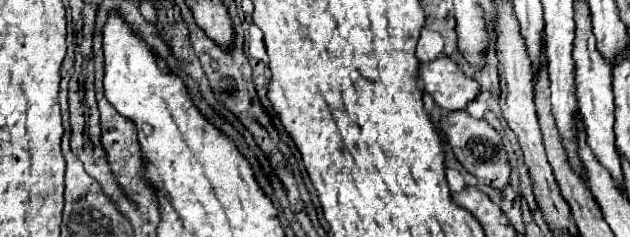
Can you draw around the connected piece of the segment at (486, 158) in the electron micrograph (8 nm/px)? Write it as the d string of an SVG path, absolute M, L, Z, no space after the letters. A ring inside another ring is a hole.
M465 110L457 112L457 114L447 114L441 118L441 130L443 134L449 138L449 144L457 156L457 160L461 162L461 166L473 174L475 178L483 180L487 186L491 188L505 188L509 184L509 176L511 176L511 164L509 164L509 156L505 152L501 134L489 126L489 122L485 120L475 120L473 116L469 116Z

